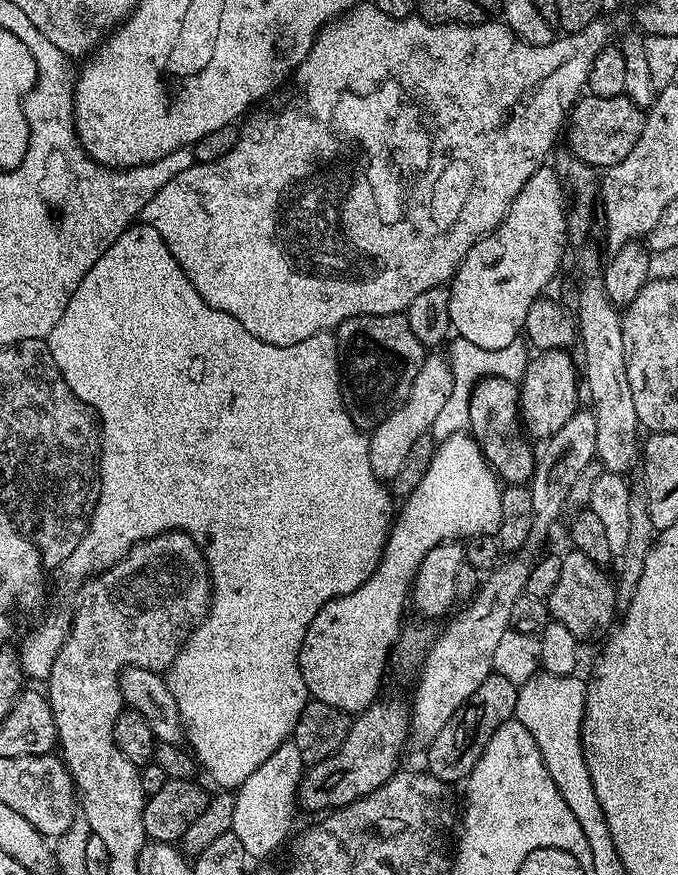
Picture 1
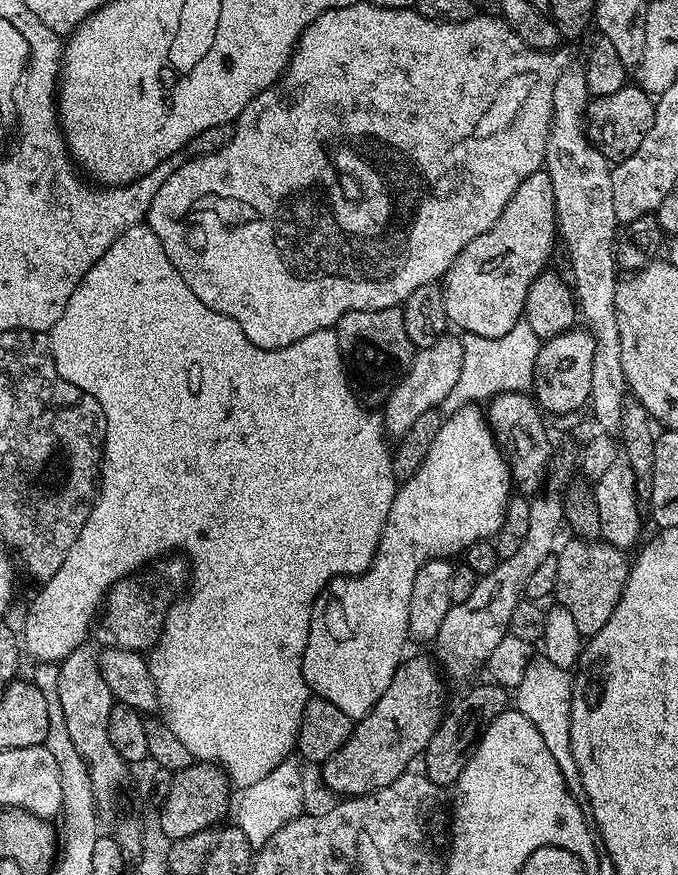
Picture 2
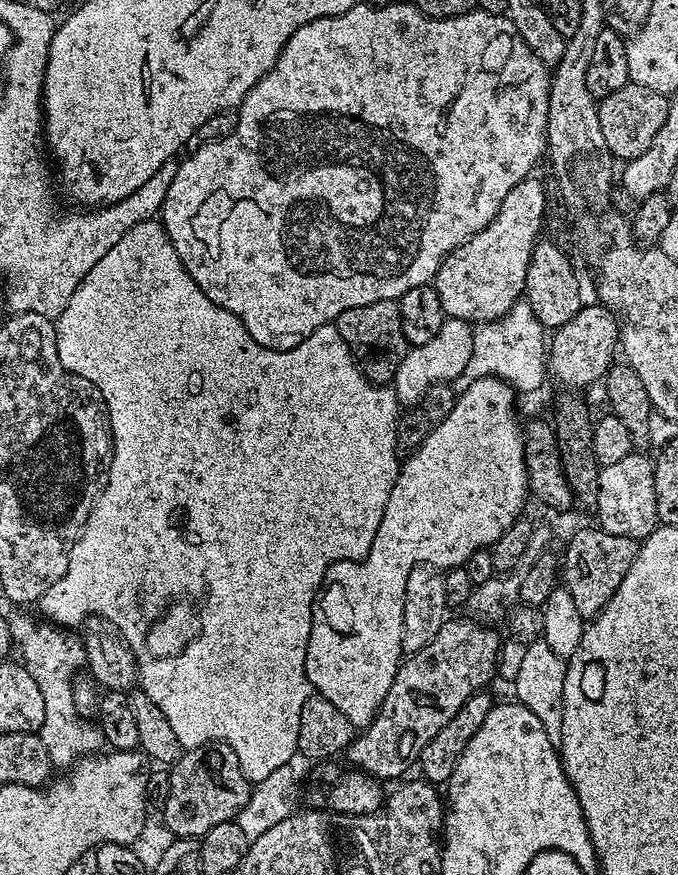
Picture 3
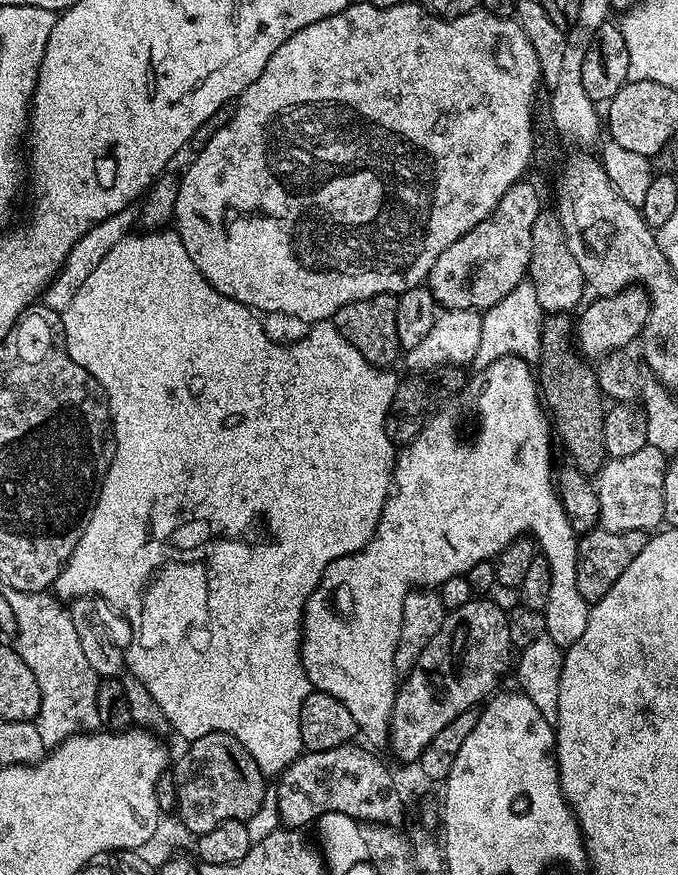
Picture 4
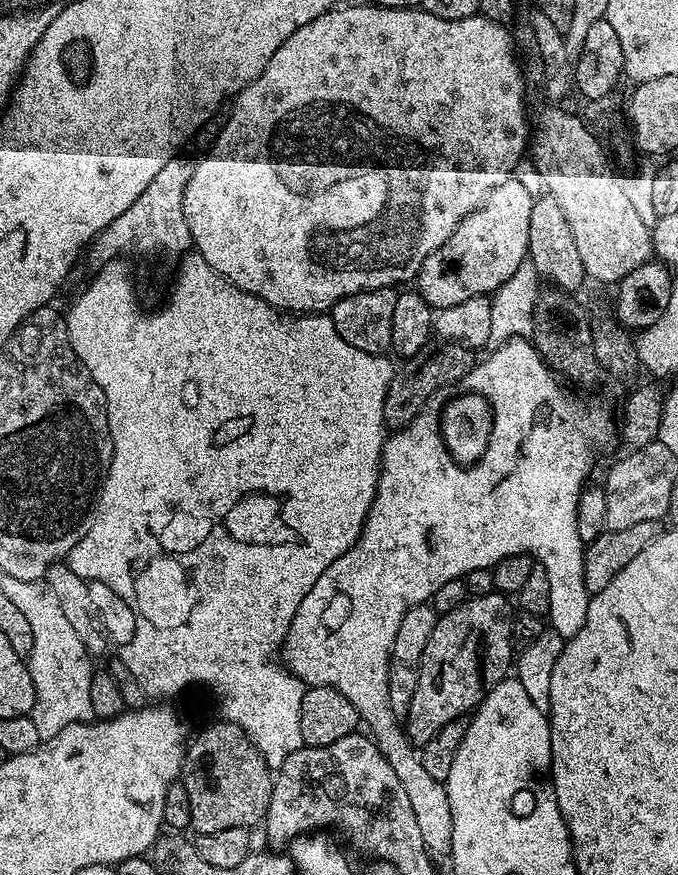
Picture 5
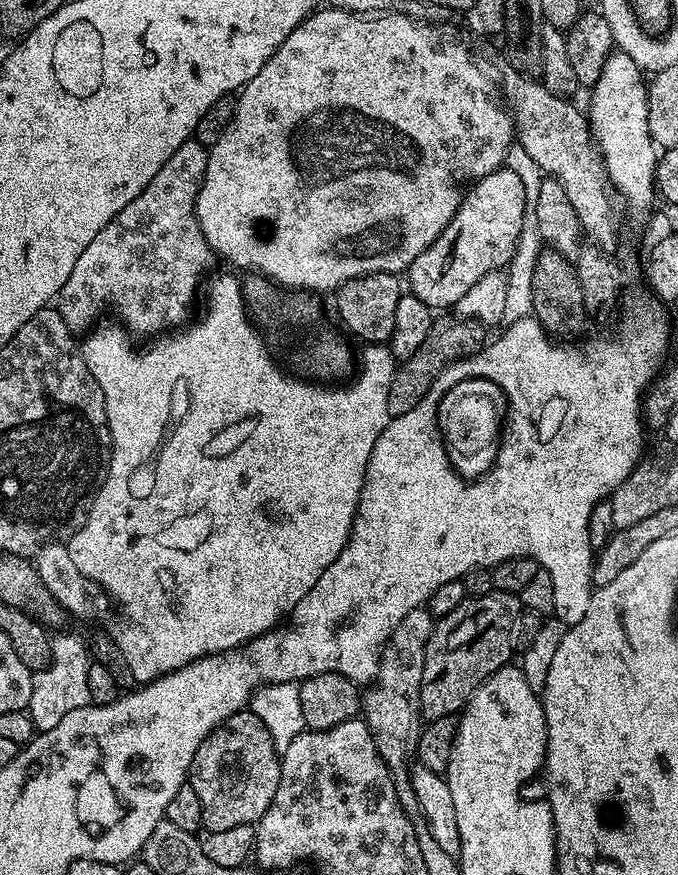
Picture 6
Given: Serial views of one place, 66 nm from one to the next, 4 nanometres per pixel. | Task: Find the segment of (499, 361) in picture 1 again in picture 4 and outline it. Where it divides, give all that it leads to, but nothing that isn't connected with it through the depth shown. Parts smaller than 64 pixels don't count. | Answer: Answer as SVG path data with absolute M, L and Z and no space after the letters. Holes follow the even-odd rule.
M525 278L494 306L482 312L482 343L474 354L471 367L479 370L490 366L495 360L515 354L520 360L536 362L540 359L540 326L546 313L540 308L538 294L534 294L532 281Z

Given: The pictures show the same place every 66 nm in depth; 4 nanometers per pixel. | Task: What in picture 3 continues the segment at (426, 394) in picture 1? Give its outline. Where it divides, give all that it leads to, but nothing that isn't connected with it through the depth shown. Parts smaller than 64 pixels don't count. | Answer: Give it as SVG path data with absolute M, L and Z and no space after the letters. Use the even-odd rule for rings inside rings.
M445 319L442 330L430 342L417 348L409 347L406 358L402 358L402 366L398 366L394 387L396 399L401 405L417 404L426 394L428 388L436 384L459 381L466 370L466 362L470 362L470 354L474 350L473 325L467 320Z

